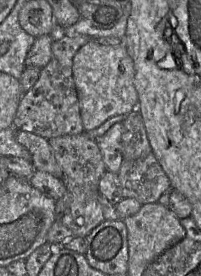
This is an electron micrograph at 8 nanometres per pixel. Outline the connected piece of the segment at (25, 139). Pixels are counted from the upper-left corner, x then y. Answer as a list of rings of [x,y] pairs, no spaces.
[[[22,130],[16,131],[16,140],[31,154],[35,170],[47,172],[61,180],[62,169],[57,163],[47,139]]]

